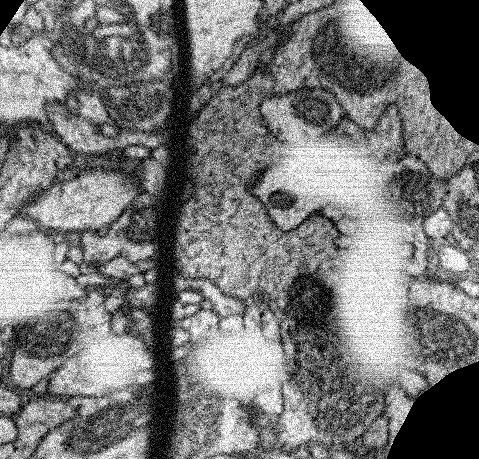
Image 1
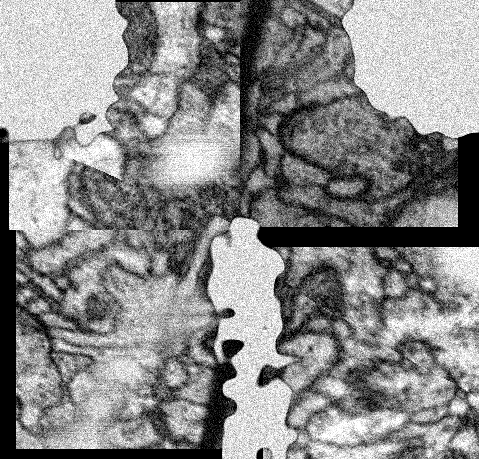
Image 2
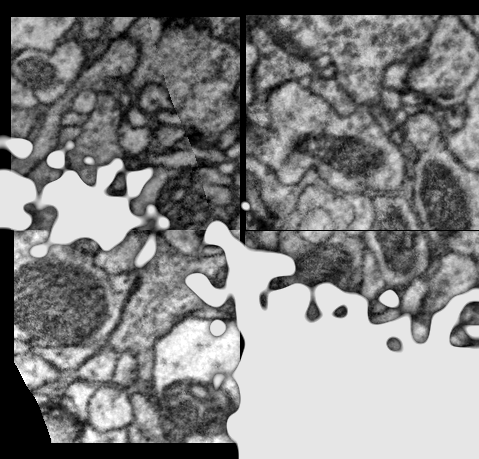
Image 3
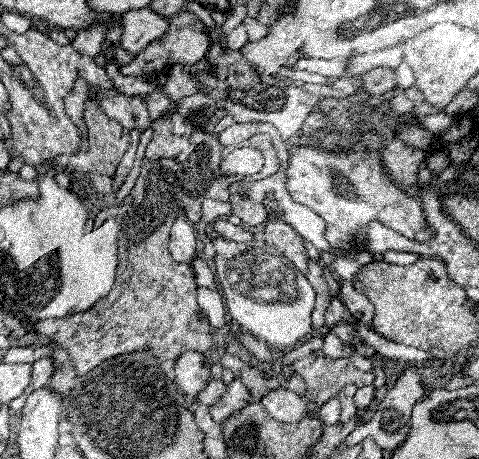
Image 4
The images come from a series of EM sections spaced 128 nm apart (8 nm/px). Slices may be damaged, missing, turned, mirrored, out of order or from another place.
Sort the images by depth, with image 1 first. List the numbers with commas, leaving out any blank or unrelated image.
1, 2, 3, 4

